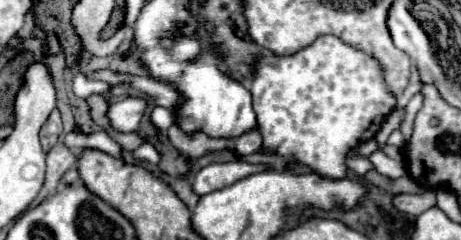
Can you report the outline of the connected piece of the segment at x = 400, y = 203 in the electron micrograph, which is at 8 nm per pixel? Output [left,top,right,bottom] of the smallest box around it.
[392,189,436,215]

